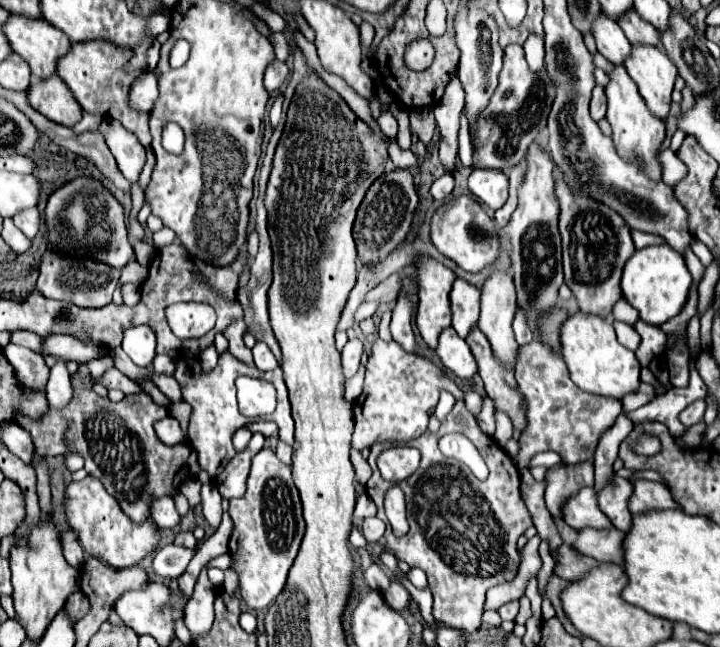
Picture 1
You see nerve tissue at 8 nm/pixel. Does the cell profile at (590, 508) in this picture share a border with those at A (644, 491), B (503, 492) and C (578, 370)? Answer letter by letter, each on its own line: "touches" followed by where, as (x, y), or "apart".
A: apart
B: apart
C: apart

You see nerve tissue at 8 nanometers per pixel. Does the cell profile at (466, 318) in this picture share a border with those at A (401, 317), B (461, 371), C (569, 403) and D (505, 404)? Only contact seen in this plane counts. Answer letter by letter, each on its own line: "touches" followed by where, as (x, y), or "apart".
A: apart
B: touches (457, 332)
C: apart
D: touches (470, 330)

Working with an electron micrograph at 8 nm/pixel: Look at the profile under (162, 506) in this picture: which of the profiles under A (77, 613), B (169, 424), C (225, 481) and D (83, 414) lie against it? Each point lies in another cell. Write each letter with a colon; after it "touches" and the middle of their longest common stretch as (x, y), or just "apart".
A: apart
B: apart
C: apart
D: touches (152, 502)

